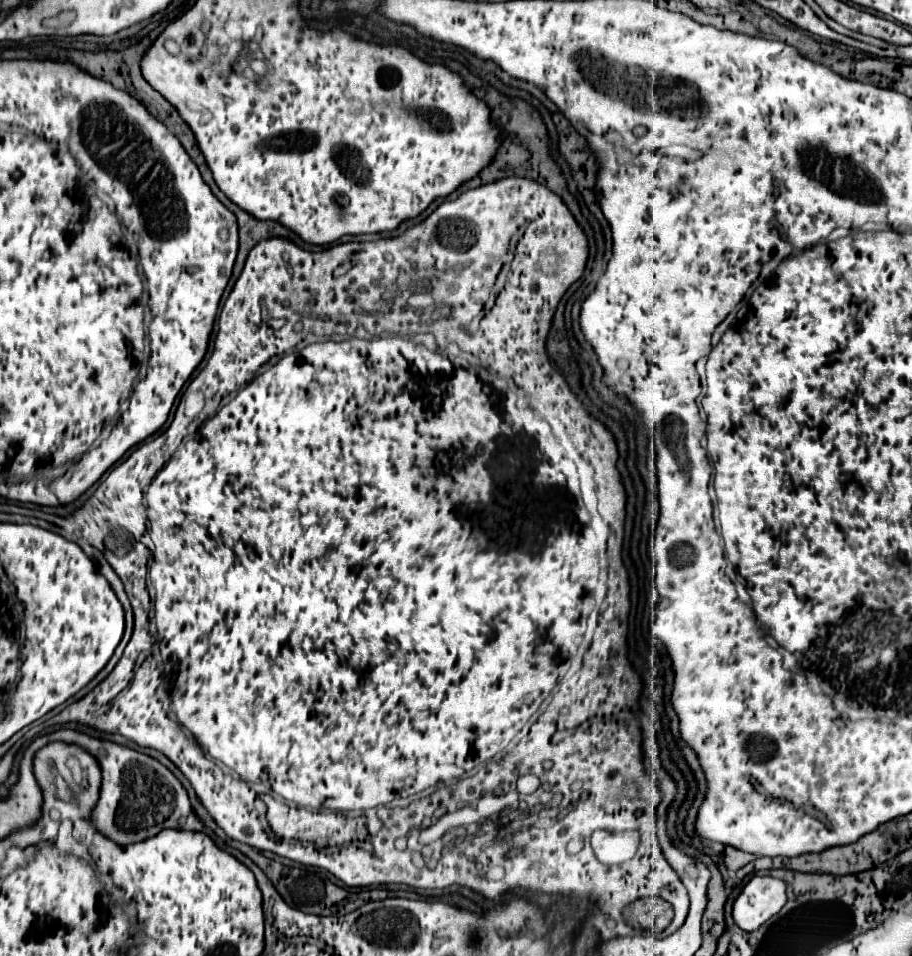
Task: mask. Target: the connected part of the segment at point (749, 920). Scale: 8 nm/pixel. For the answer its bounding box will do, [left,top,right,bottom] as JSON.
[733,876,785,932]

